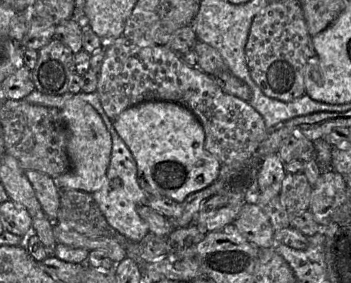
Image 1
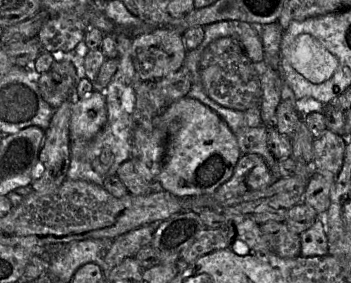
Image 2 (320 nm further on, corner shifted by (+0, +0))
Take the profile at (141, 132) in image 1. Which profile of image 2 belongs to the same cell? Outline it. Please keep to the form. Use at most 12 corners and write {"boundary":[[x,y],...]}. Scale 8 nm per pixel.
{"boundary":[[182,97],[152,124],[170,134],[157,179],[211,195],[242,155],[216,112]]}

